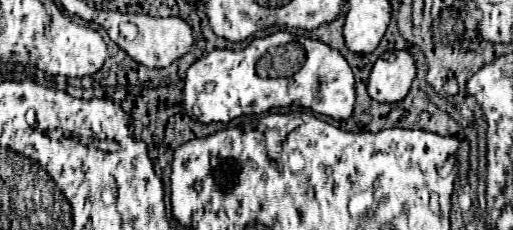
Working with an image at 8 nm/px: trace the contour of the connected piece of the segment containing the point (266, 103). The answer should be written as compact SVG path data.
M277 31L263 39L253 39L243 51L229 51L229 49L215 49L205 57L197 59L185 77L183 87L182 107L185 113L199 123L229 123L241 115L259 115L273 107L287 107L299 105L311 109L321 115L329 115L333 119L347 119L353 113L355 103L355 79L353 71L343 59L343 55L329 45L309 39L297 37L289 31Z

